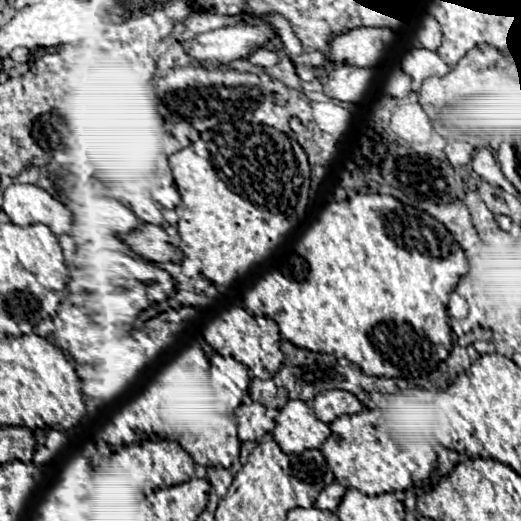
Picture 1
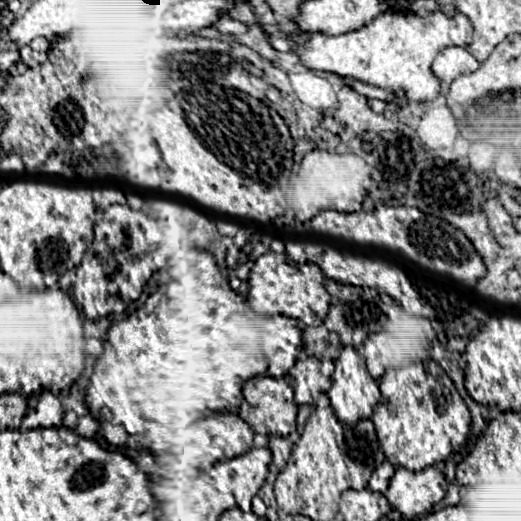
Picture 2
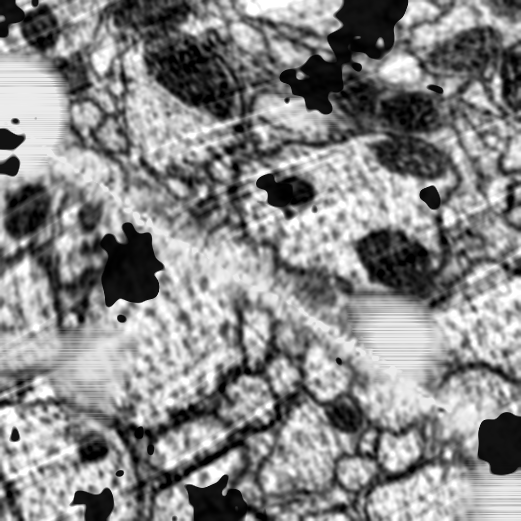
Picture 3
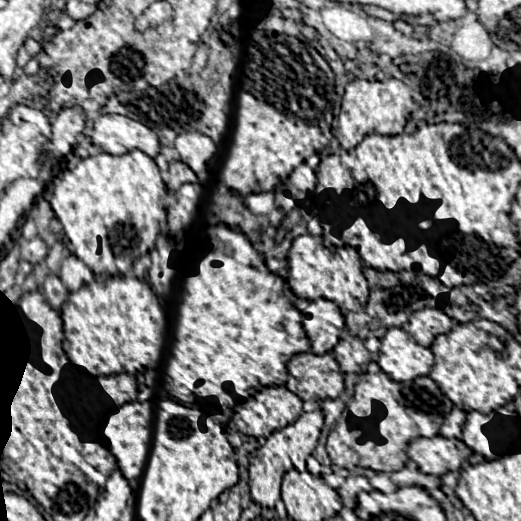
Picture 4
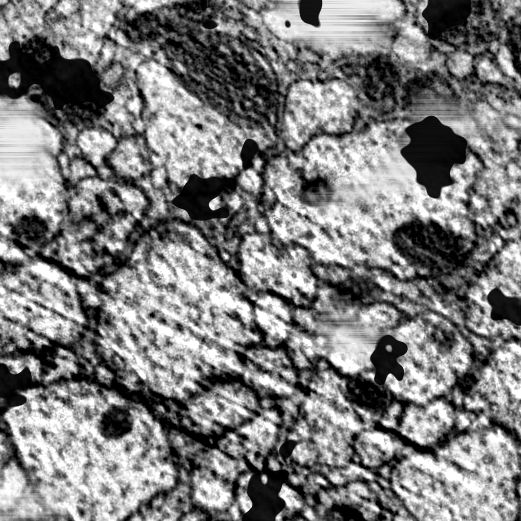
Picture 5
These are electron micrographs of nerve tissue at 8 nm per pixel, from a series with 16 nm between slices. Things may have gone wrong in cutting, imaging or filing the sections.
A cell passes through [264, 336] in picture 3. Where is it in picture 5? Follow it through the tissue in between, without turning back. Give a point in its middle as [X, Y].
[274, 315]

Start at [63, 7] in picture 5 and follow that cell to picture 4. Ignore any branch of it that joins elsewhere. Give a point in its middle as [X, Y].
[157, 13]

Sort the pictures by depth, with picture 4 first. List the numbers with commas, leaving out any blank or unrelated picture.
4, 5, 2, 1, 3

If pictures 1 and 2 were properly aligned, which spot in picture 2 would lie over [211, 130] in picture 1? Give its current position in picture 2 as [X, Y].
[184, 91]

